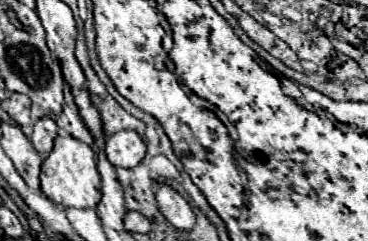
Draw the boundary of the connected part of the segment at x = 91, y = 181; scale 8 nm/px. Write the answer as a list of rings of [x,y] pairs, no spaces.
[[[58,135],[54,139],[54,149],[48,155],[48,159],[42,163],[42,173],[44,173],[40,175],[42,191],[54,203],[60,203],[66,207],[80,207],[80,209],[92,207],[94,209],[102,199],[102,191],[100,191],[102,181],[96,169],[96,153],[86,143],[70,135],[64,135],[64,137]]]

